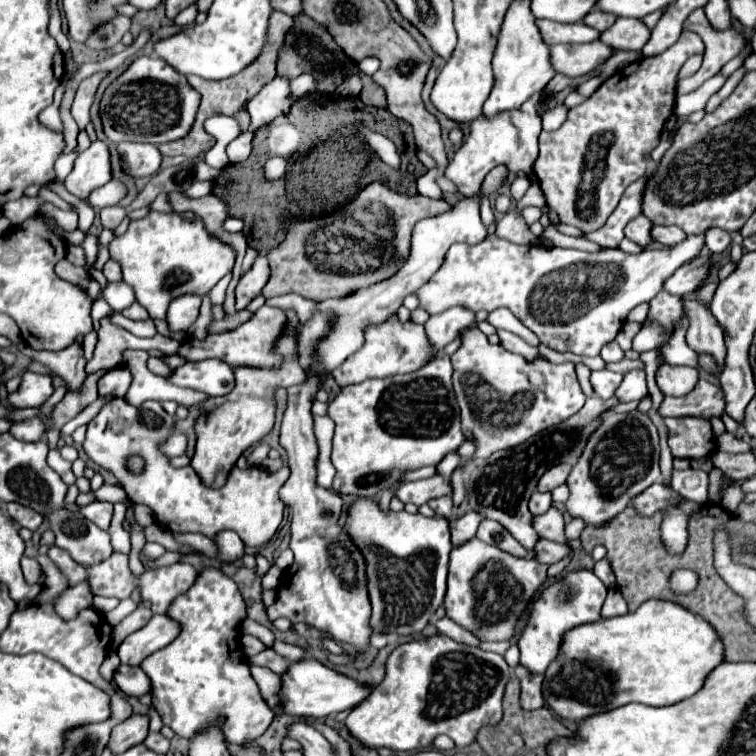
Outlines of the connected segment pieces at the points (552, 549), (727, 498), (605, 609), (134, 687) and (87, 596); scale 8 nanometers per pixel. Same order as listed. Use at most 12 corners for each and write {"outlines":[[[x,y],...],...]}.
{"outlines":[[[540,538],[534,558],[554,564],[568,554],[568,548]],[[739,484],[726,490],[721,501],[723,509],[734,513],[745,493]],[[608,590],[602,618],[614,618],[628,612],[622,594]],[[128,664],[118,666],[114,682],[128,696],[150,692],[150,680]],[[86,582],[54,598],[54,612],[62,620],[74,620],[92,604]]]}

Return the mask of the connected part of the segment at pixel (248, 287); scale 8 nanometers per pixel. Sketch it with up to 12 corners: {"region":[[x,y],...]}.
{"region":[[258,256],[236,286],[236,310],[262,294],[268,260]]}

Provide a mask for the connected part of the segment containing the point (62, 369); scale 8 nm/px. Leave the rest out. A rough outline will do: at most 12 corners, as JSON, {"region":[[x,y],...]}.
{"region":[[18,342],[16,348],[54,370],[68,390],[82,388],[86,360],[80,344],[66,350],[34,350]]}

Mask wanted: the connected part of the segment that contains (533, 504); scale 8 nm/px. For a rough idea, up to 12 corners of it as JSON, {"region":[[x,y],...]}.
{"region":[[534,492],[528,507],[542,514],[552,504],[551,493]]}

